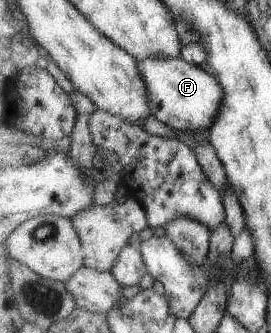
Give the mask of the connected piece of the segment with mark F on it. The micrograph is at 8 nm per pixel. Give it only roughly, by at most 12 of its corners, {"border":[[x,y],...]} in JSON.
{"border":[[181,58],[138,68],[152,115],[173,130],[208,130],[224,88]]}

